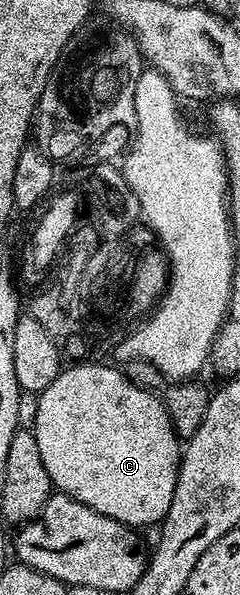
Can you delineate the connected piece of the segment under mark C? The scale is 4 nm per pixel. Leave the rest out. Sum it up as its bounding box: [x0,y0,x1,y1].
[34,363,182,529]

